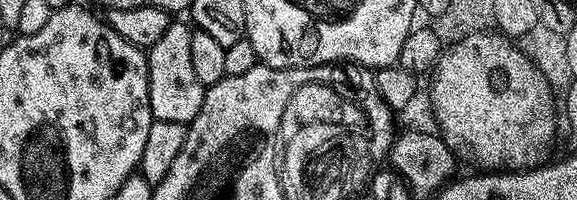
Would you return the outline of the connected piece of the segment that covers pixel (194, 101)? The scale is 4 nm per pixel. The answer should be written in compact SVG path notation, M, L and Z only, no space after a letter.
M169 23L166 34L162 34L162 38L158 38L158 42L154 42L154 46L147 49L150 110L153 120L189 125L198 114L198 110L202 110L206 85L198 82L198 74L194 74L190 55L193 29L185 24Z

